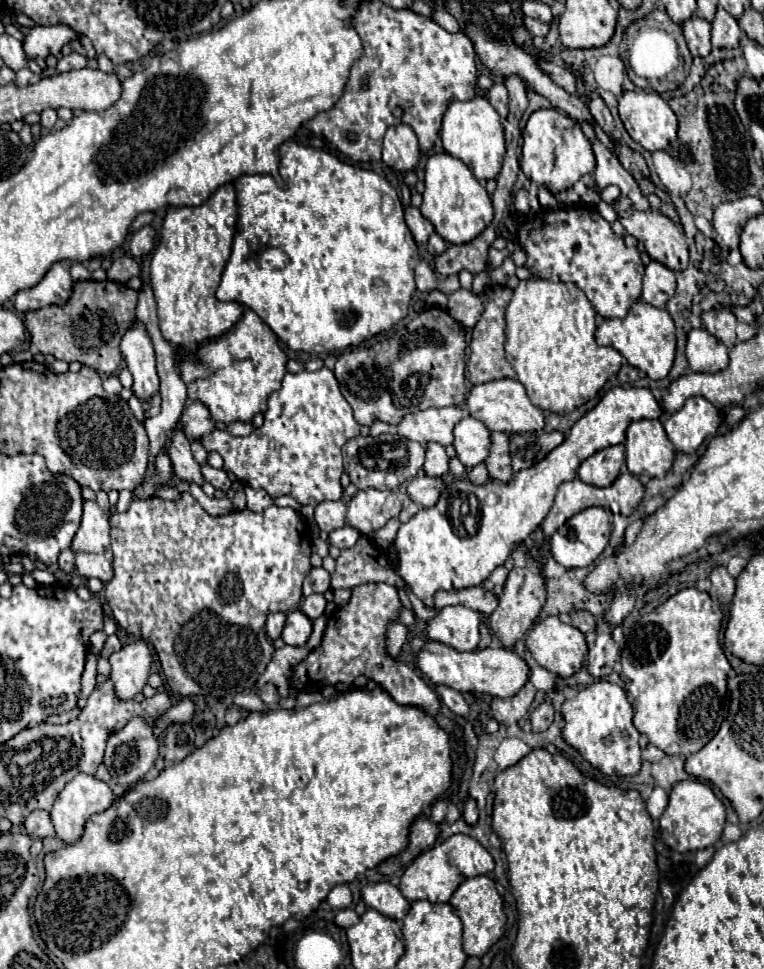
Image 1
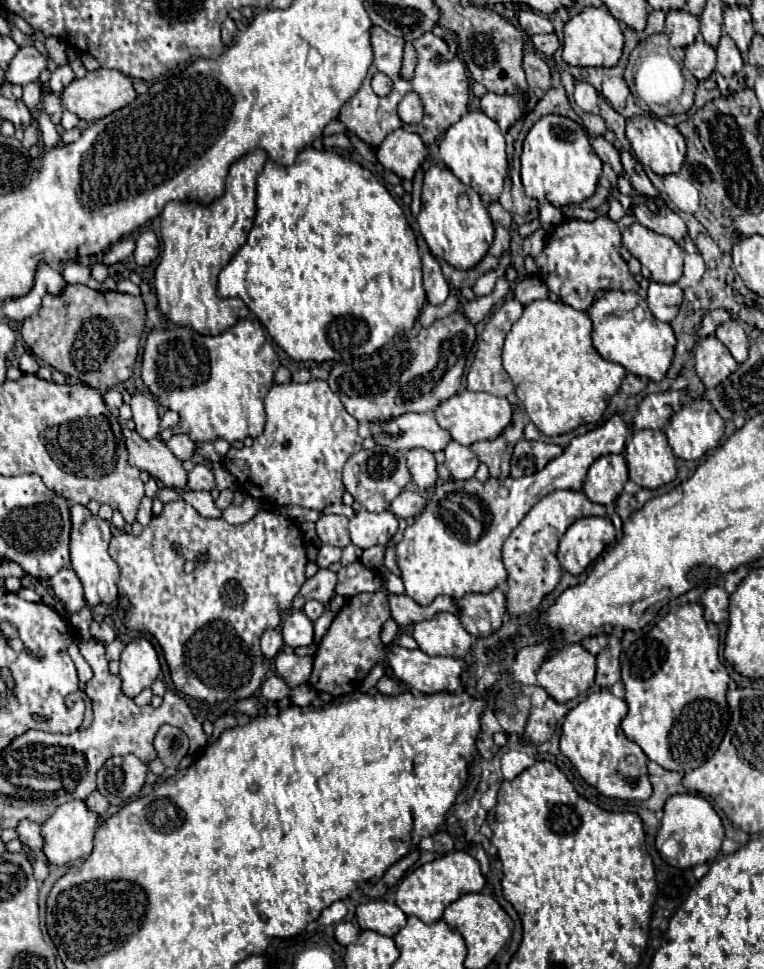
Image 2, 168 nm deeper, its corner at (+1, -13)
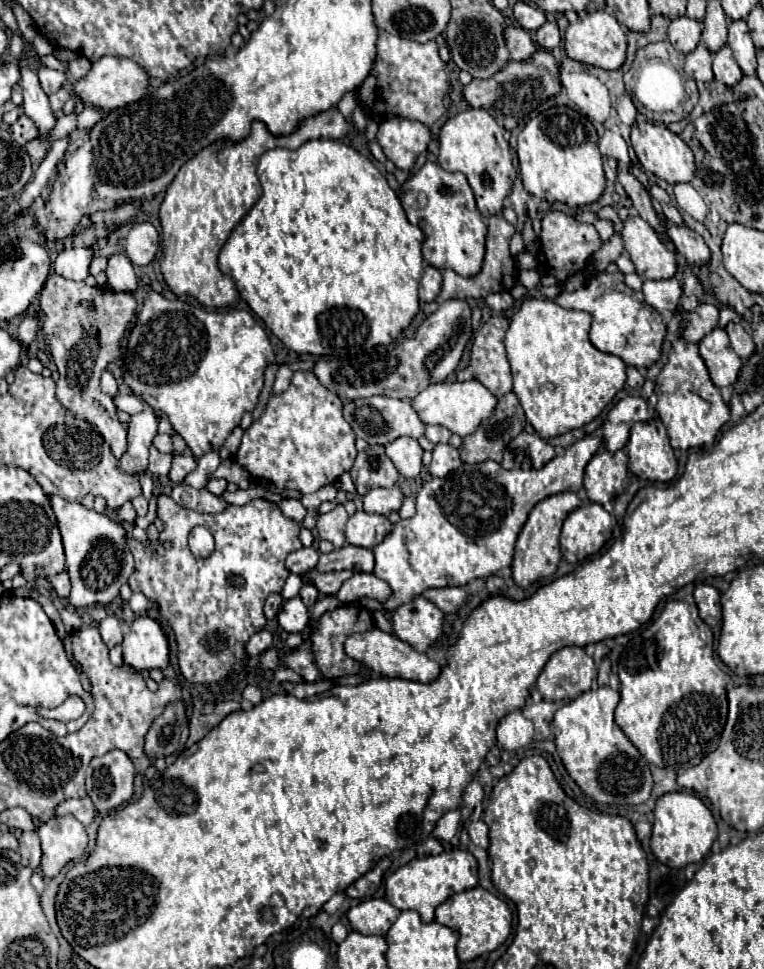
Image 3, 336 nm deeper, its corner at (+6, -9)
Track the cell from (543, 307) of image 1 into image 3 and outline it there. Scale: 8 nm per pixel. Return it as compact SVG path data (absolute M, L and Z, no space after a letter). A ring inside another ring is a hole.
M526 299L522 305L520 305L520 309L514 313L514 317L510 319L510 329L508 329L508 333L506 333L506 357L508 357L508 363L510 363L510 367L512 367L512 379L514 379L514 387L512 387L512 391L516 393L516 397L518 397L518 401L520 401L520 405L522 405L522 409L524 409L524 413L526 413L526 419L530 421L530 425L536 429L536 433L540 435L540 437L558 437L558 435L562 435L562 433L566 433L566 431L572 431L572 429L578 429L578 427L584 427L586 423L590 423L594 417L598 417L600 413L602 413L602 409L614 399L614 395L622 389L622 385L624 385L624 381L626 381L626 365L624 365L624 361L620 359L620 357L616 357L616 355L608 355L608 353L602 353L602 351L598 351L592 343L590 343L590 339L588 339L588 331L590 331L590 323L592 323L592 317L588 315L588 313L584 313L584 311L574 311L574 309L564 309L564 307L560 307L556 301L552 301L552 299Z

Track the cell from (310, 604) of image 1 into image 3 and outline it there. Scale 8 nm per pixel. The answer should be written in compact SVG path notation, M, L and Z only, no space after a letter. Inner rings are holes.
M310 583L302 585L302 589L300 589L300 599L302 599L304 605L310 609L310 607L318 601L318 589L316 589L314 585L310 585Z

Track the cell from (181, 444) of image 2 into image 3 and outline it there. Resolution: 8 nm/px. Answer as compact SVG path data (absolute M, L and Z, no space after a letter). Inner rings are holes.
M158 433L158 435L154 437L154 447L156 447L160 453L172 453L172 437Z

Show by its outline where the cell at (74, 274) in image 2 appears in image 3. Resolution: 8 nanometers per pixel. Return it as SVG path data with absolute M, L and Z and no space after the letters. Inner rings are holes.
M72 247L58 253L54 261L54 271L64 279L84 281L88 277L88 265L94 259L94 247Z

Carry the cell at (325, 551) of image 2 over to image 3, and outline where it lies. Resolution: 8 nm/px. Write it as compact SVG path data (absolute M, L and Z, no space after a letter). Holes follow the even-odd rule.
M304 547L304 549L298 549L294 553L290 553L290 557L286 559L286 565L290 565L290 571L292 573L298 573L298 575L304 575L308 573L310 569L316 567L318 563L318 557L320 557L320 551L314 549L314 547Z

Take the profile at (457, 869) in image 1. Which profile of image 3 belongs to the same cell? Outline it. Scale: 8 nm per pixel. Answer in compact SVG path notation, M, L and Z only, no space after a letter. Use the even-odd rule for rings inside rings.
M452 849L452 851L444 851L436 857L412 859L404 867L396 869L386 879L386 899L394 907L398 907L400 911L404 911L404 909L418 911L422 921L430 923L434 919L434 911L440 903L444 903L450 895L472 889L476 885L478 885L478 861L476 861L476 857L468 851Z

